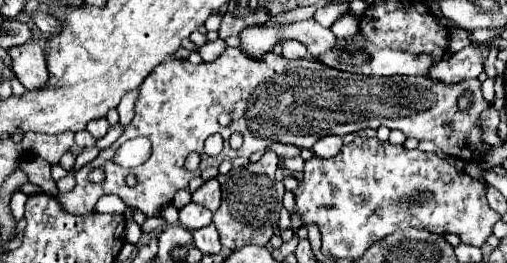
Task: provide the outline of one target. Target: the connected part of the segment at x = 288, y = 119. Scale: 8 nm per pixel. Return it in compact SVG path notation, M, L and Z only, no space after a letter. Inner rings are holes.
M226 47L212 63L192 65L190 61L166 59L154 67L140 85L136 115L118 141L76 171L76 187L70 193L58 195L58 201L70 213L90 213L102 195L114 193L128 207L140 209L146 217L158 217L178 189L188 187L188 181L200 175L202 169L220 165L226 157L252 157L254 153L264 153L270 143L288 143L300 149L310 149L326 135L342 137L346 133L368 127L378 129L382 125L388 129L400 129L406 137L418 141L434 141L452 157L466 161L470 161L470 157L480 159L490 149L482 143L482 129L478 123L478 117L486 107L490 107L490 103L484 101L478 79L464 81L464 85L438 85L428 77L362 77L330 69L316 59L286 61L280 55L270 53L266 61L250 61L250 57L234 47ZM466 93L472 95L472 105L466 111L460 111L458 99ZM220 113L228 113L234 123L230 127L220 127ZM234 131L244 137L244 143L236 153L228 143ZM214 133L224 137L224 149L220 155L210 157L204 153L204 141ZM134 135L144 135L152 141L152 157L136 169L122 169L112 157L116 149ZM190 153L200 155L200 167L196 171L184 167ZM94 167L104 167L106 181L102 185L94 185L86 177ZM128 173L134 173L138 179L134 189L124 185Z

